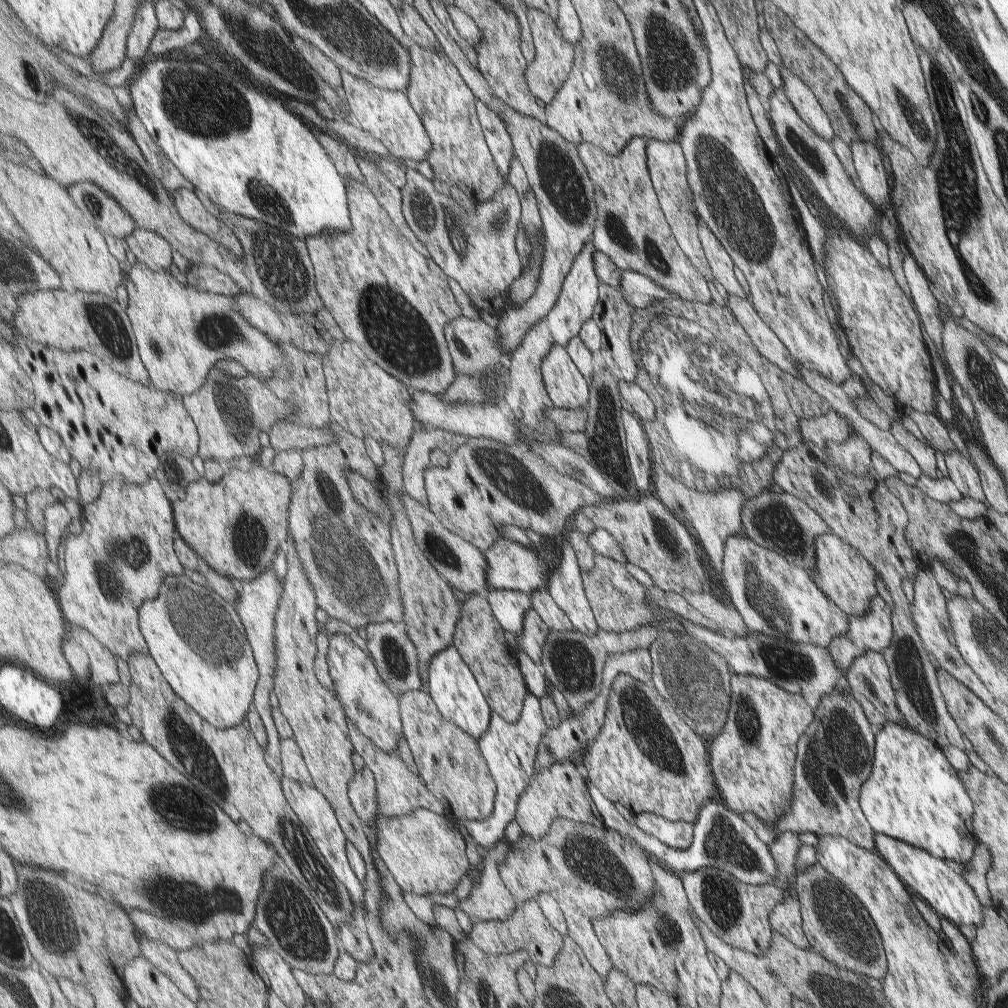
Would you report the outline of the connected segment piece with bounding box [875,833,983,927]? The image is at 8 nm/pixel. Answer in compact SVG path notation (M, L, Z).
M875 833L875 852L892 867L895 874L905 882L905 886L915 890L935 910L936 914L957 926L967 924L967 926L976 927L981 924L983 907L972 891L972 887L964 881L964 878L961 878L959 872L951 870L943 859L935 858L917 847L879 833Z

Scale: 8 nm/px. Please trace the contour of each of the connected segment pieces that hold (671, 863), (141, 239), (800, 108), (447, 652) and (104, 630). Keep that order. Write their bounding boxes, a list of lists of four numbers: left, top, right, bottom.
[[587,779,777,886],[125,228,173,271],[778,67,834,143],[430,646,492,739],[59,479,185,661]]

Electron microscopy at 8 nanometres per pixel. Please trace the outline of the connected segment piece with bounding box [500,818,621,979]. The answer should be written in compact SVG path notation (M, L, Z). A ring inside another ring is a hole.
M560 818L554 822L549 834L541 840L522 834L521 839L513 844L508 861L500 868L500 873L518 903L537 900L541 892L551 894L566 914L569 936L581 945L588 955L589 962L604 979L607 979L614 969L614 964L594 931L594 922L597 917L604 917L621 909L621 902L601 886L573 874L573 870L567 866L563 850L567 844L565 840L569 838L565 830L585 830L585 826L577 821Z

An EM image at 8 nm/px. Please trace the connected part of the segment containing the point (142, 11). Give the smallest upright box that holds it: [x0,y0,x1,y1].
[128,1,160,63]

